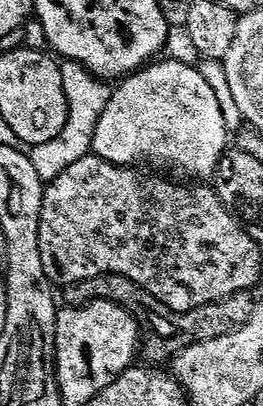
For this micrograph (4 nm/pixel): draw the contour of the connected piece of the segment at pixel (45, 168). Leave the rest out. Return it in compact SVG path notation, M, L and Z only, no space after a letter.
M66 61L61 66L61 75L65 81L64 101L67 103L67 110L69 106L69 119L66 120L61 135L54 142L42 141L40 144L34 145L31 150L35 172L39 172L39 176L43 180L58 178L68 166L75 164L92 151L93 133L97 127L99 116L105 110L107 101L107 90L101 87L104 85L78 62Z

